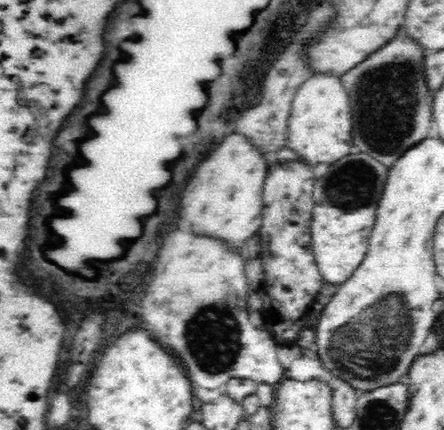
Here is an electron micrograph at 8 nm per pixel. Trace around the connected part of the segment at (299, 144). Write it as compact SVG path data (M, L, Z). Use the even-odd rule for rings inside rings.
M311 75L301 84L290 107L286 135L288 148L311 169L319 163L334 165L355 152L348 95L339 77Z

